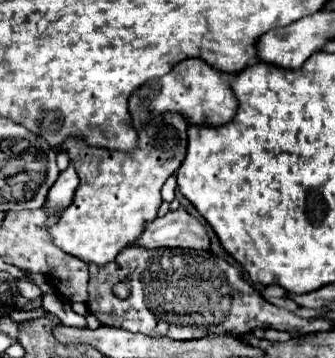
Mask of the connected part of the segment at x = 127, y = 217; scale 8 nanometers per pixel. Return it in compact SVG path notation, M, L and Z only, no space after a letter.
M152 113L150 121L138 131L138 147L132 153L90 147L88 143L84 143L78 137L68 137L60 145L60 151L70 155L70 159L74 161L74 167L80 173L80 187L76 191L74 203L62 213L60 221L48 229L54 243L62 251L66 251L86 263L104 265L104 263L114 261L116 255L124 247L134 243L144 233L144 225L158 215L158 207L162 203L160 189L166 183L166 179L178 171L178 167L182 165L182 161L186 157L188 127L190 127L188 119L182 117L182 113Z

